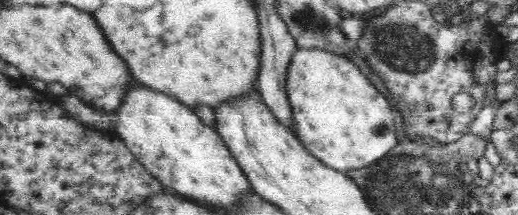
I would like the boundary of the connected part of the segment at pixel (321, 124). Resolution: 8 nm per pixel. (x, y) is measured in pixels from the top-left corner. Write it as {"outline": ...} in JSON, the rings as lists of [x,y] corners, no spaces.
{"outline":[[[297,47],[290,59],[287,70],[286,91],[292,108],[293,126],[296,127],[296,129],[291,130],[291,132],[293,132],[294,135],[296,135],[296,138],[303,143],[303,146],[307,151],[309,151],[309,153],[313,154],[313,156],[318,160],[321,160],[325,165],[336,169],[337,171],[346,173],[346,171],[359,169],[366,165],[373,164],[398,145],[396,128],[393,123],[393,109],[391,109],[389,101],[387,101],[385,95],[382,95],[377,90],[377,87],[375,87],[375,85],[373,85],[373,83],[363,75],[363,71],[361,71],[353,61],[349,61],[349,59],[345,59],[345,57],[335,54],[335,52],[321,50],[321,48]]]}

